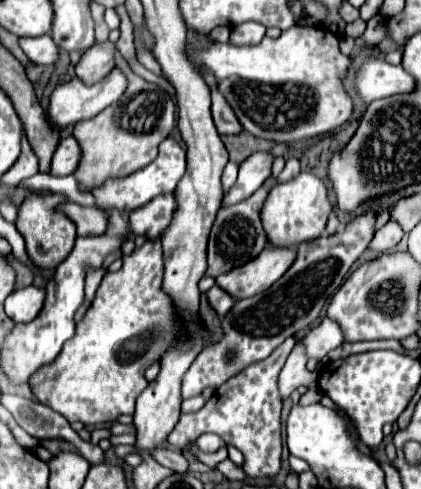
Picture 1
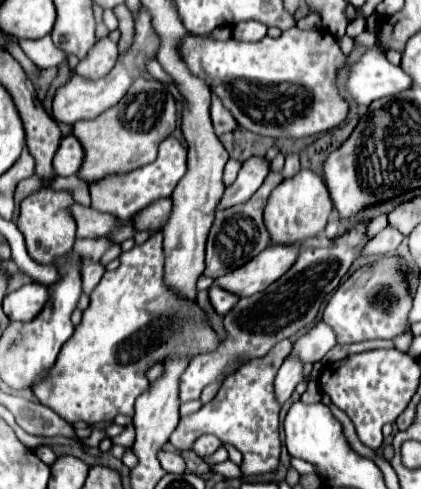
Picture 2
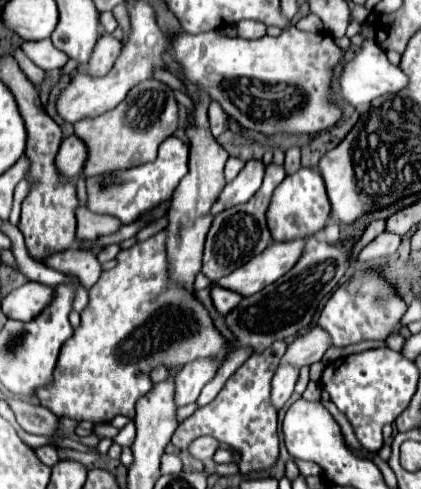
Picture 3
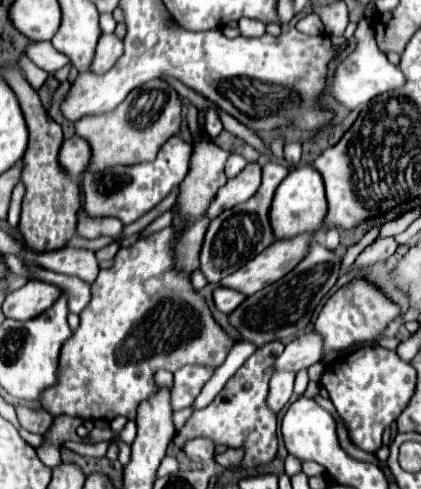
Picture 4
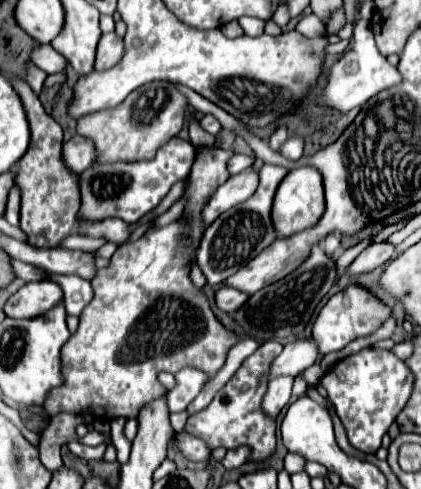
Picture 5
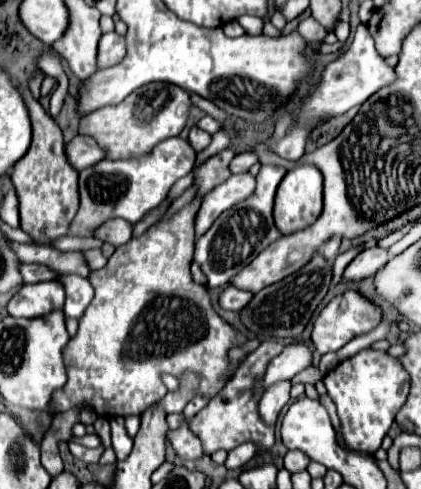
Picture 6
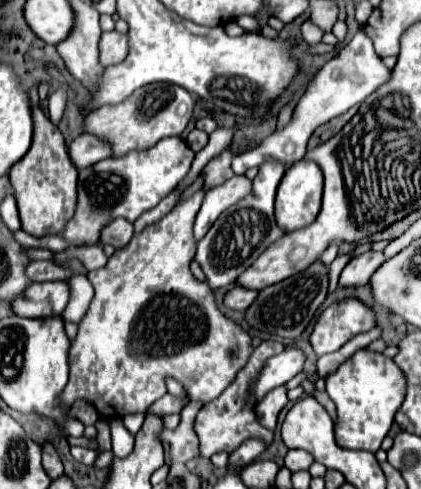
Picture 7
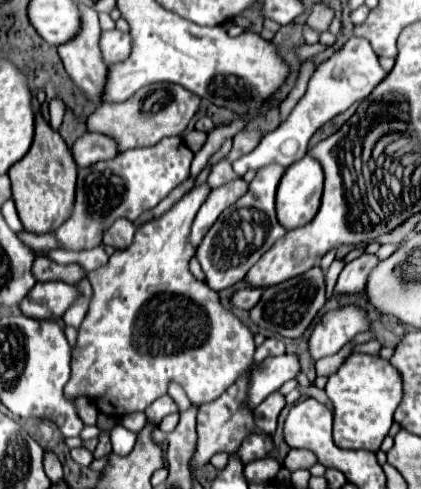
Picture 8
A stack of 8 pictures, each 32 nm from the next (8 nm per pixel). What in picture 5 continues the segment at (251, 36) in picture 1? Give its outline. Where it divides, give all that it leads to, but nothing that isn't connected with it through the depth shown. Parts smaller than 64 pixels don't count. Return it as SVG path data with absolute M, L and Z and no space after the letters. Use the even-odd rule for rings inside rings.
M242 16L238 22L240 22L240 26L244 28L244 34L246 34L246 36L260 36L260 34L264 32L264 20L260 20L260 18Z

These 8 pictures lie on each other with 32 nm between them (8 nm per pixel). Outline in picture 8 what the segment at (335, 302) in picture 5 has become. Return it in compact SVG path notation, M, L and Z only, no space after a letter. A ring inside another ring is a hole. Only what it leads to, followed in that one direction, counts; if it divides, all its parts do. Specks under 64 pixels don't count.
M346 306L334 312L328 312L322 322L314 328L308 348L314 360L332 356L342 350L344 344L354 340L356 334L368 330L366 314L356 306Z

